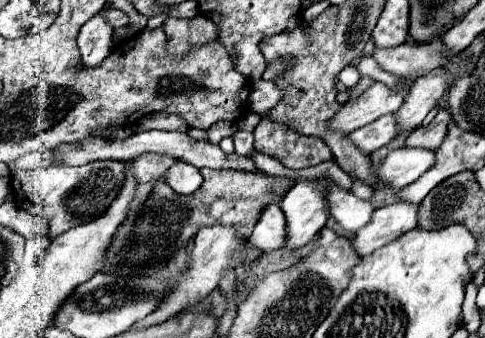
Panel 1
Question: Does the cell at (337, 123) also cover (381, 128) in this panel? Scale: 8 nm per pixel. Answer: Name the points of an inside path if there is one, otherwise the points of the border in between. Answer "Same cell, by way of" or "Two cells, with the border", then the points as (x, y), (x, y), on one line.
Two cells, with the border (347, 134), (373, 123), (384, 115), (395, 114)

